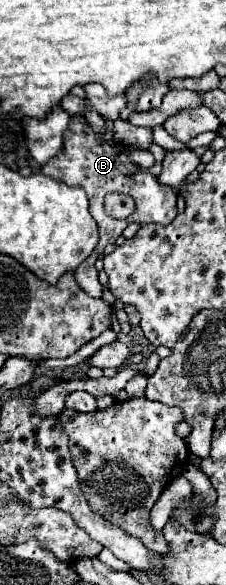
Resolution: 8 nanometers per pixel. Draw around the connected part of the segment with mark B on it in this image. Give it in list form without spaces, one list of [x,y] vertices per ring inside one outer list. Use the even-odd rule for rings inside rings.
[[[71,116],[69,122],[69,134],[65,134],[65,146],[63,152],[59,152],[57,156],[53,156],[45,166],[41,166],[41,174],[51,176],[55,180],[63,180],[69,186],[81,186],[87,192],[89,204],[91,204],[91,216],[95,218],[95,222],[99,224],[99,244],[93,250],[93,254],[75,270],[75,278],[77,284],[87,292],[87,294],[101,294],[103,286],[99,284],[97,278],[97,270],[95,270],[95,260],[99,258],[99,254],[105,250],[105,246],[115,244],[115,240],[121,236],[121,232],[131,224],[137,222],[139,226],[145,224],[169,224],[173,222],[173,218],[177,216],[177,194],[173,190],[169,190],[169,186],[161,186],[161,182],[157,182],[157,176],[153,176],[149,170],[139,168],[137,164],[131,162],[129,152],[123,152],[125,146],[119,140],[103,140],[103,134],[97,134],[85,120],[85,116]],[[111,192],[123,192],[129,194],[135,200],[137,210],[127,218],[127,220],[113,220],[105,216],[103,210],[103,198],[105,194]]]

